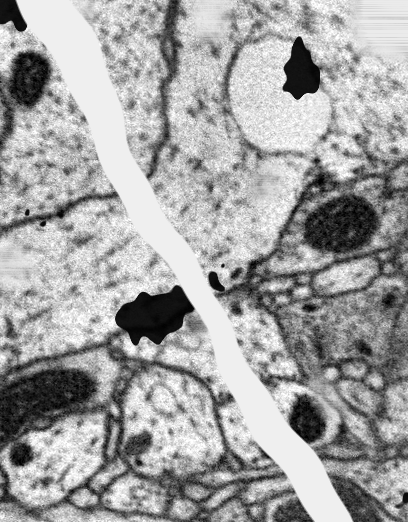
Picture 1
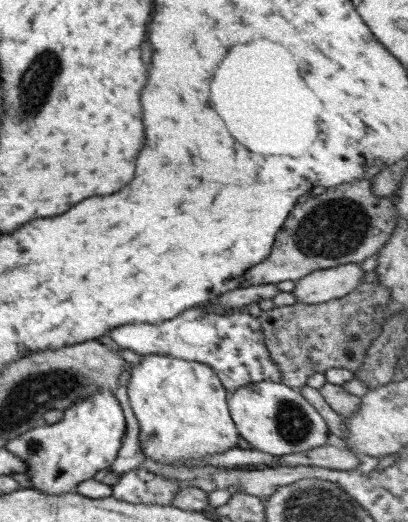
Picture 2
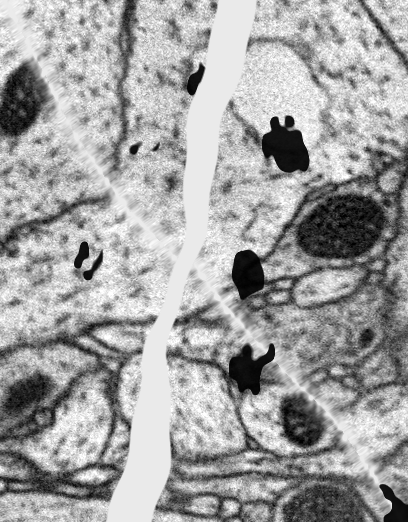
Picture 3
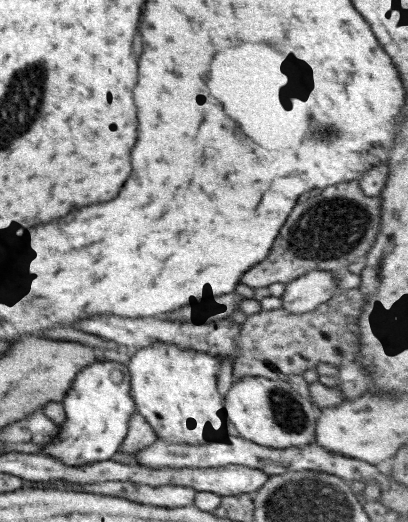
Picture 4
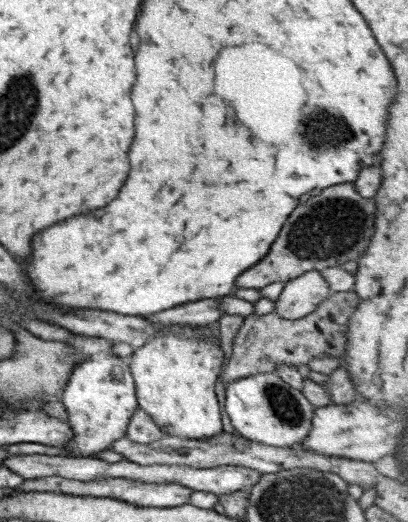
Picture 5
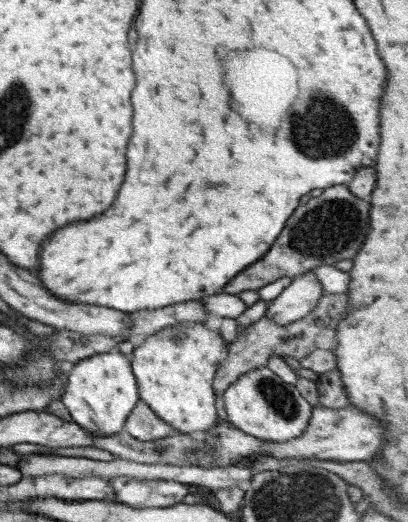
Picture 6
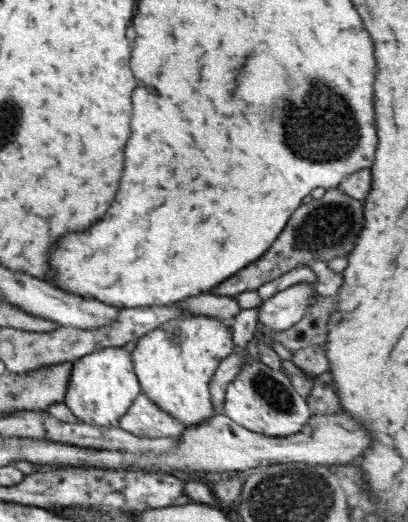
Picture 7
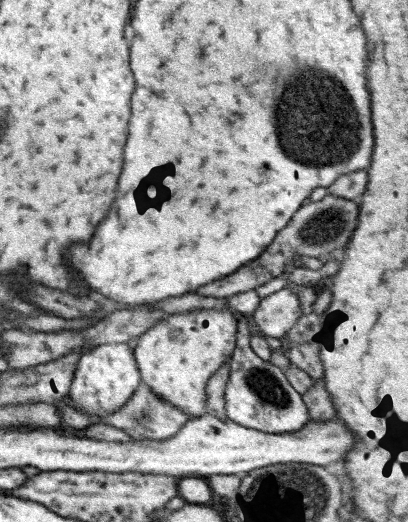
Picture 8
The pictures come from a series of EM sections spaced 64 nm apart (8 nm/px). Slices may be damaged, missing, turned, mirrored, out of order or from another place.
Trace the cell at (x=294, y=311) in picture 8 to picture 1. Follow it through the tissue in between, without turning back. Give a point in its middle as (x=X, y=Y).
(x=354, y=274)

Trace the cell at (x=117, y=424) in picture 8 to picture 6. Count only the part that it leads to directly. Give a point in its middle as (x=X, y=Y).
(x=143, y=424)

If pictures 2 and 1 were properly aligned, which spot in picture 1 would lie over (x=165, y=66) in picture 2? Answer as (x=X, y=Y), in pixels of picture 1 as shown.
(x=182, y=57)

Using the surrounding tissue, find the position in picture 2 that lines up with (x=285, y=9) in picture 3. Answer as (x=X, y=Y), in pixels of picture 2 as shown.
(x=271, y=11)

